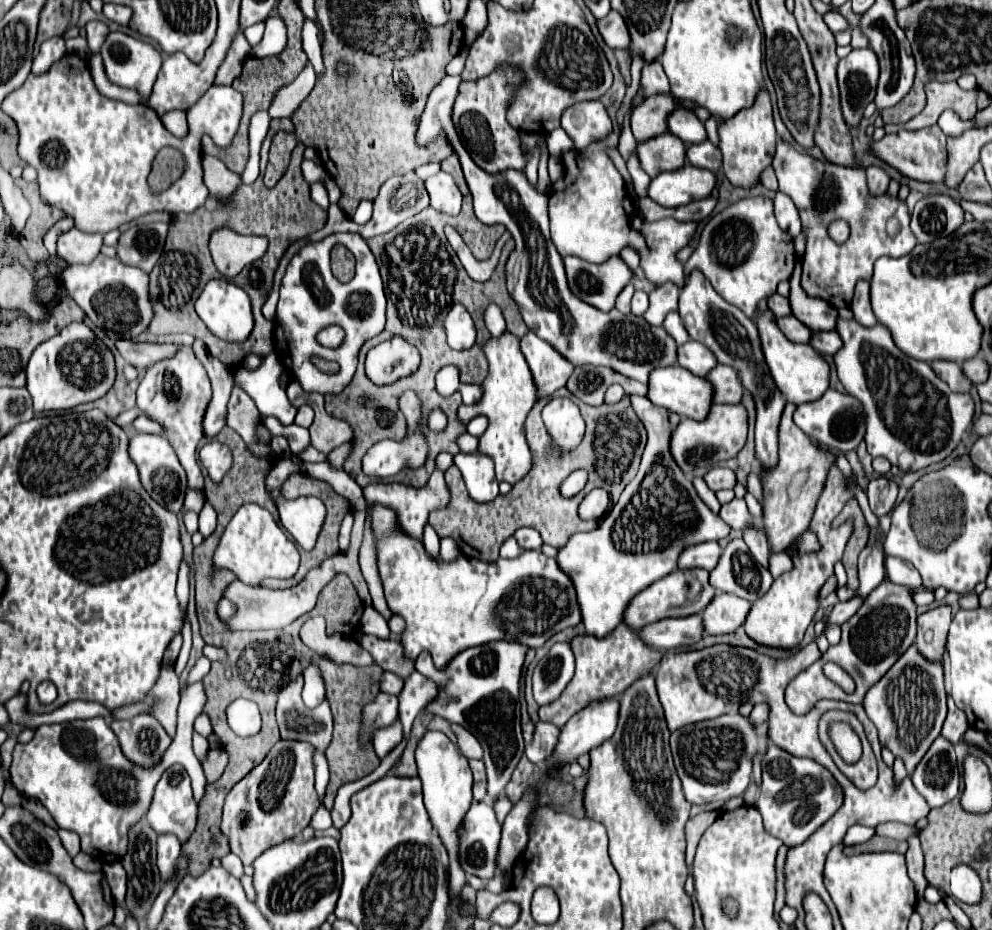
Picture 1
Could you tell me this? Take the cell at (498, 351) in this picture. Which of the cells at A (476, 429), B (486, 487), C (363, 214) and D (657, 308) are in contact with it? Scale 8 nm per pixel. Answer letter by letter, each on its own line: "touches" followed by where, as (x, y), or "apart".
A: touches (477, 416)
B: touches (492, 464)
C: apart
D: apart

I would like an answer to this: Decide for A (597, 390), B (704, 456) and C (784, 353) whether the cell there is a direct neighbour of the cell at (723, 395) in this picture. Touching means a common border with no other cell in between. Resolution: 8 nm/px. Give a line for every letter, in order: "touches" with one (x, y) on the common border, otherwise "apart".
A: apart
B: touches (726, 403)
C: apart

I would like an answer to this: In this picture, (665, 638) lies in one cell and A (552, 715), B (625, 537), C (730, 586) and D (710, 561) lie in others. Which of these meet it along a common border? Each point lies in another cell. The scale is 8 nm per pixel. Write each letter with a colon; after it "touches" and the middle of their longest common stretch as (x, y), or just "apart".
A: touches (646, 645)
B: apart
C: apart
D: apart

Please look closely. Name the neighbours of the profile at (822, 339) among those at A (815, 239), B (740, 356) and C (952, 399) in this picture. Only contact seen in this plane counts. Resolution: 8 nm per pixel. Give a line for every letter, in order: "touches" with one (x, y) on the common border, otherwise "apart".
A: apart
B: apart
C: touches (841, 341)

